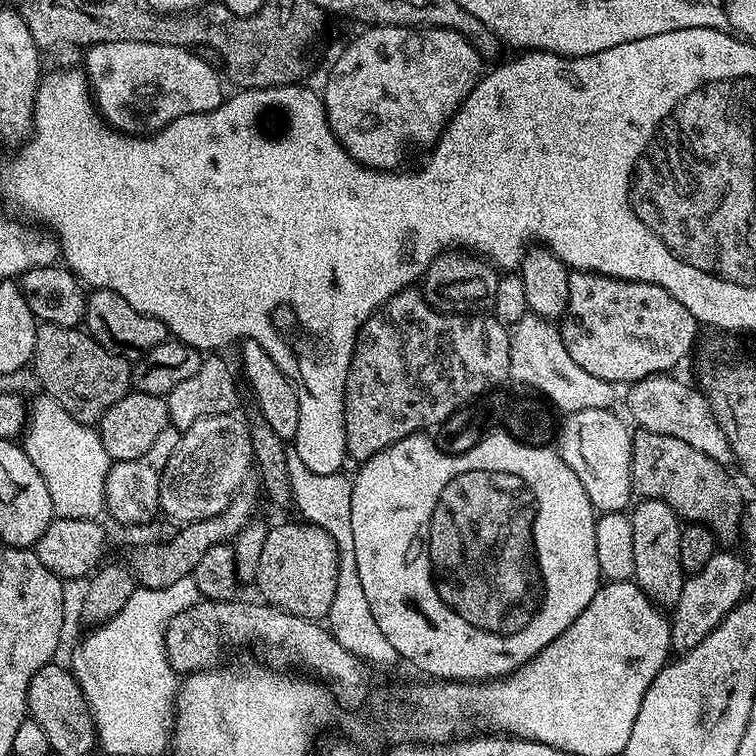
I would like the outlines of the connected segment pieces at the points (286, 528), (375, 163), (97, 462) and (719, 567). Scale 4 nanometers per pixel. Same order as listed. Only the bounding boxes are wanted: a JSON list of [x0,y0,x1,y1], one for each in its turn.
[[254,522,338,621],[322,24,482,170],[22,394,113,520],[670,550,748,653]]

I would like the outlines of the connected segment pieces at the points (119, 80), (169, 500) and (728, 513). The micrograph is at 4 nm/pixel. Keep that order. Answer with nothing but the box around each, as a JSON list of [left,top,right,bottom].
[[83,42,224,136],[160,415,253,525],[630,430,745,541]]

